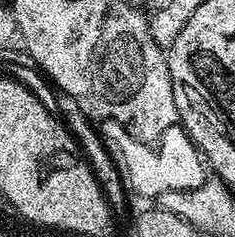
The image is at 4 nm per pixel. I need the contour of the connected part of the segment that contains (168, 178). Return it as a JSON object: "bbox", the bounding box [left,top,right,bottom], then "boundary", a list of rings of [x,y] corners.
{"bbox":[100,117,207,199],"boundary":[[[105,117],[101,122],[100,132],[104,144],[123,177],[123,184],[134,193],[155,199],[170,191],[183,193],[186,190],[197,190],[207,182],[207,165],[183,125],[168,128],[157,139],[154,147],[151,143],[138,141],[130,136],[116,118]]]}

